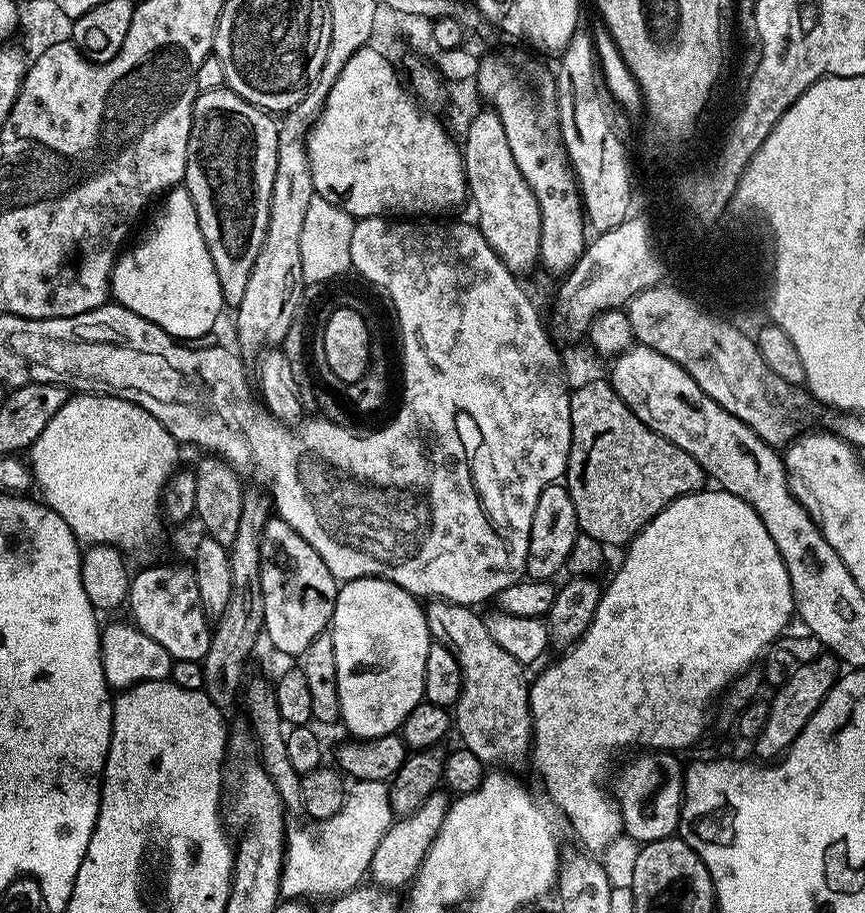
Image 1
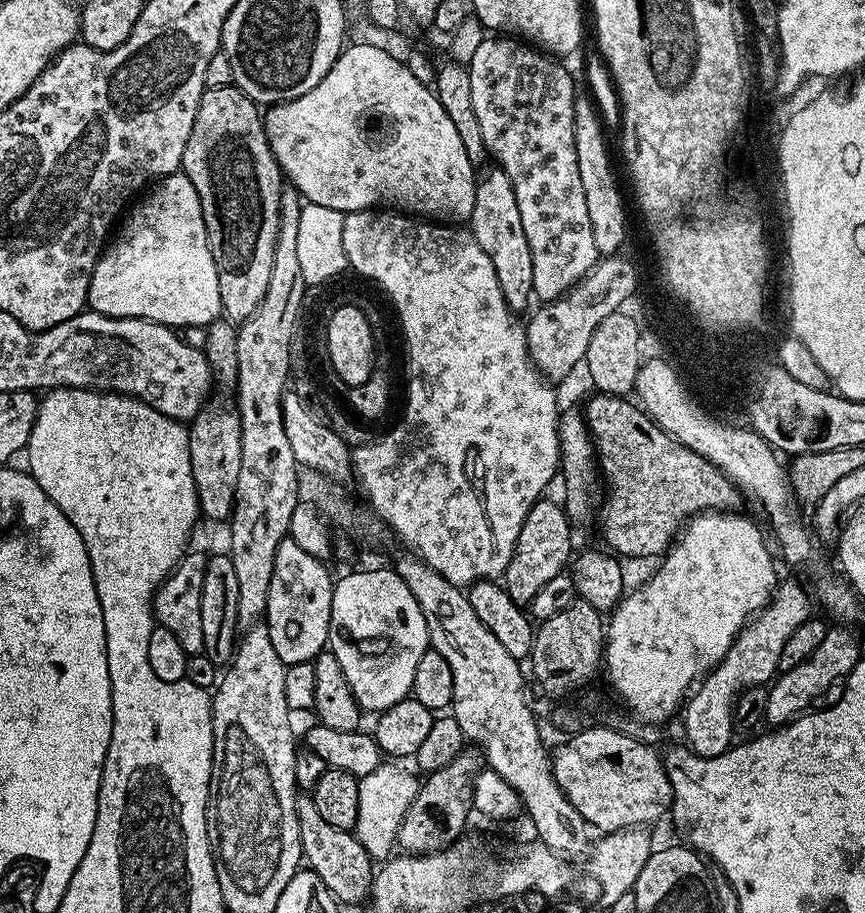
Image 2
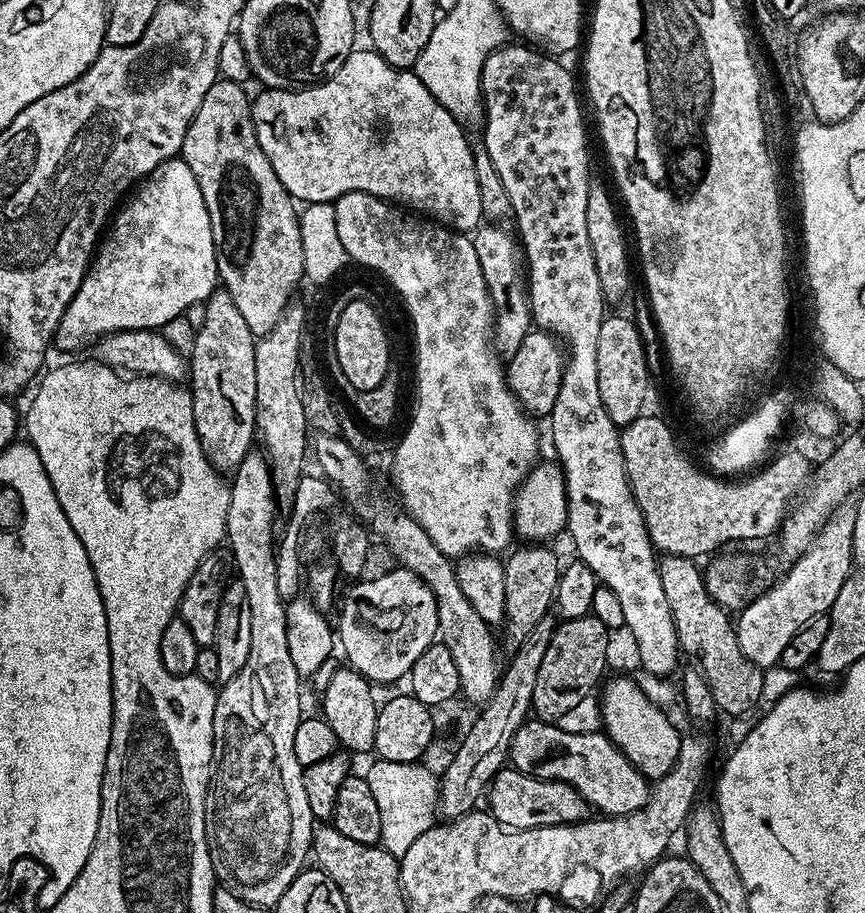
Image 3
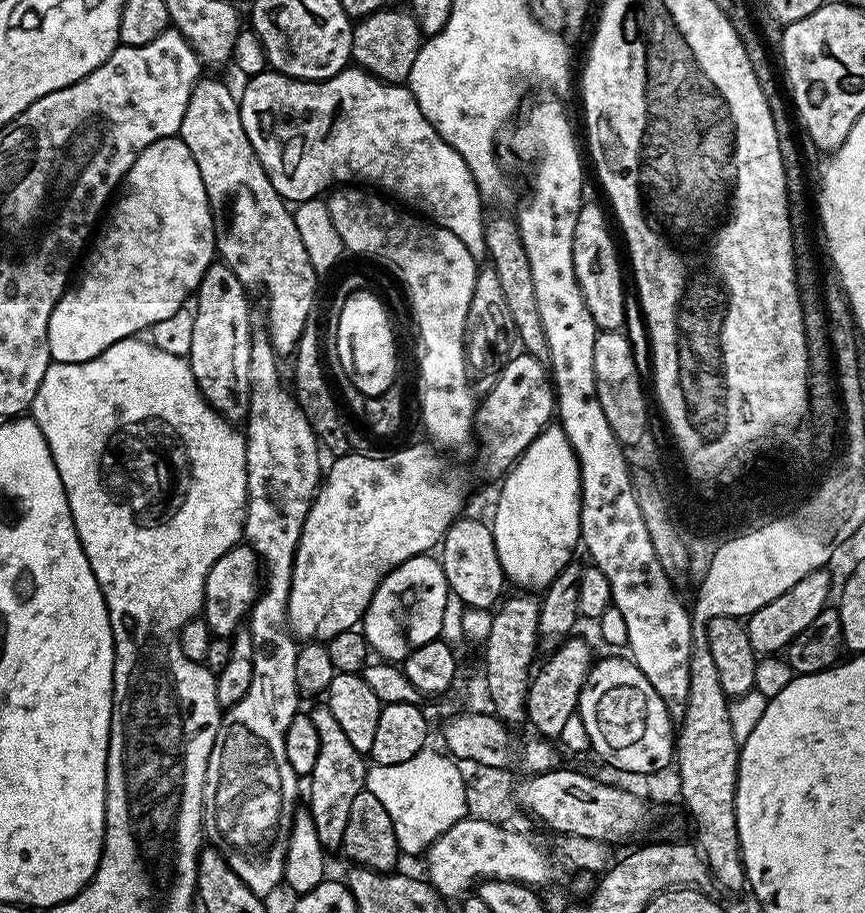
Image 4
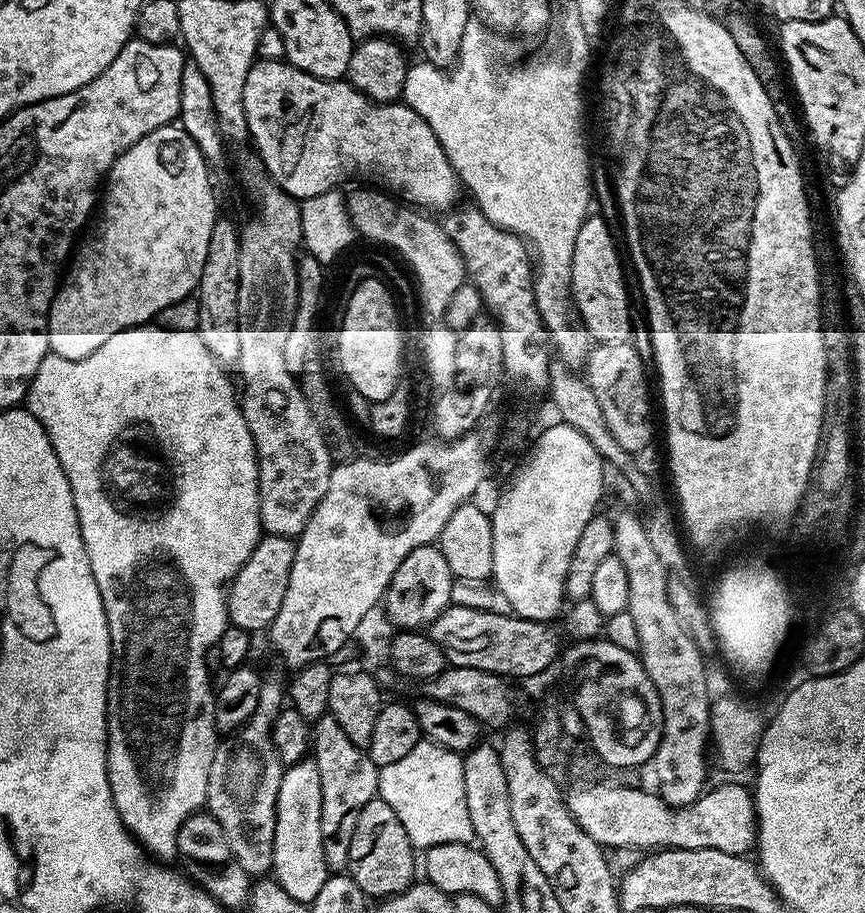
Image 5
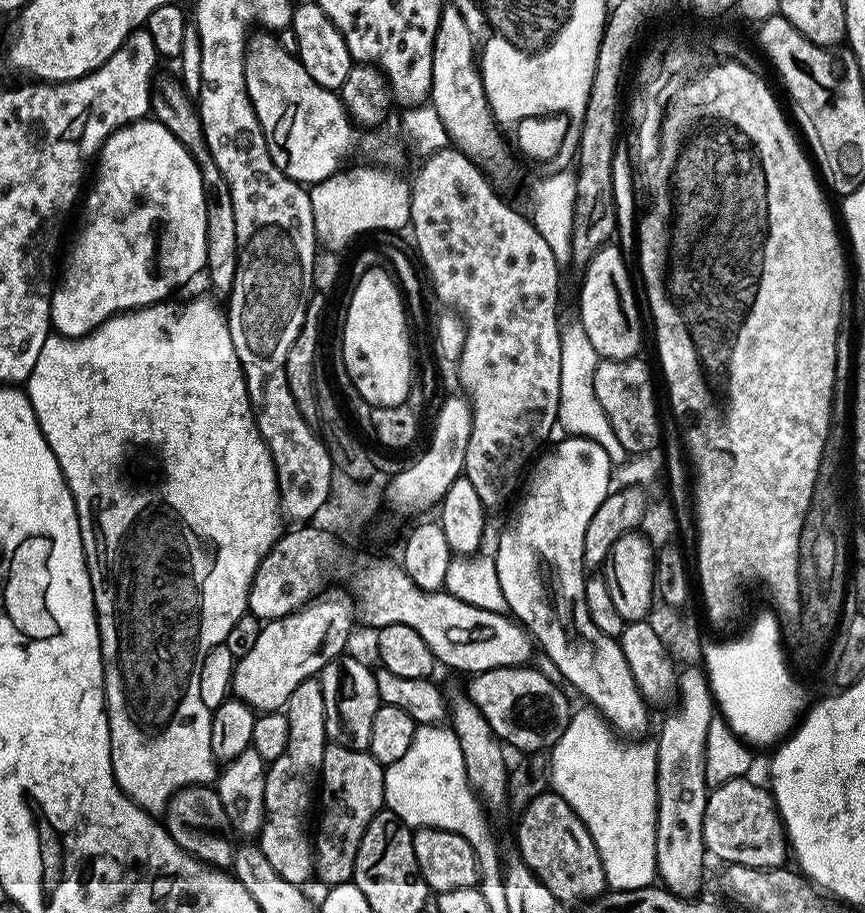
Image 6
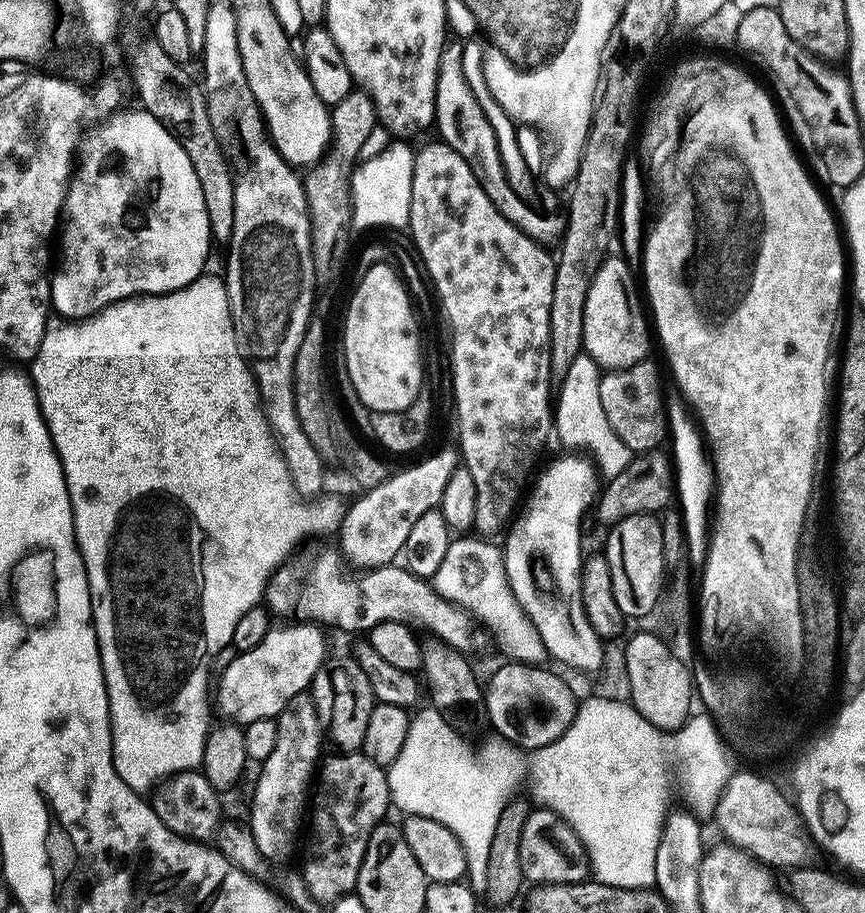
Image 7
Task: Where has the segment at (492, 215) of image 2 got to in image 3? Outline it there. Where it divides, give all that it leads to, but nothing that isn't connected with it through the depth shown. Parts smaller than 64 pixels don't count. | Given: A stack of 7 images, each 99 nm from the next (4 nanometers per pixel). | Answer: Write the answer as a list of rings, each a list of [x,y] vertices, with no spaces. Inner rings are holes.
[[[485,223],[471,233],[474,254],[478,254],[478,266],[482,266],[482,278],[486,282],[488,297],[492,303],[490,343],[497,353],[513,356],[522,346],[522,338],[533,327],[532,305],[528,303],[526,272],[522,267],[519,243],[514,242],[495,223]]]

